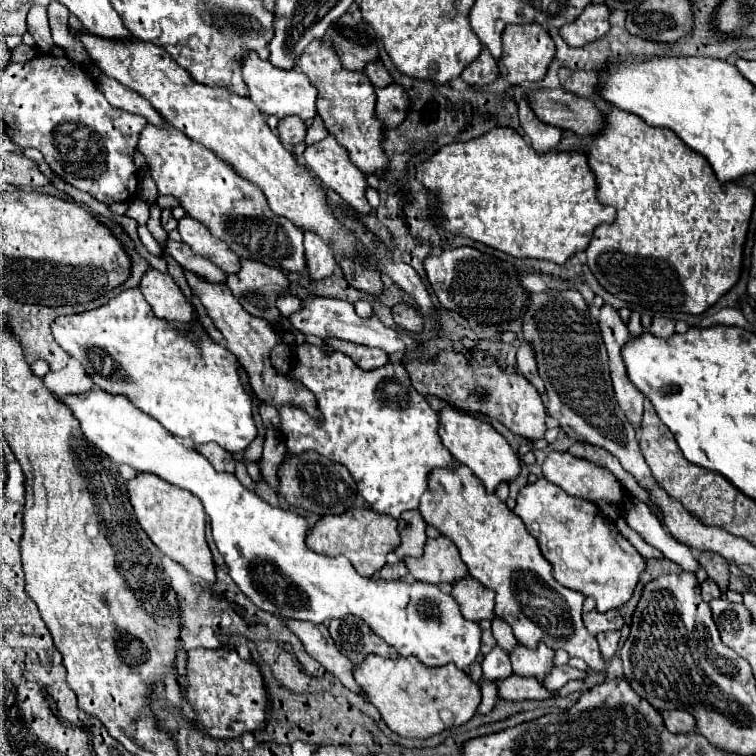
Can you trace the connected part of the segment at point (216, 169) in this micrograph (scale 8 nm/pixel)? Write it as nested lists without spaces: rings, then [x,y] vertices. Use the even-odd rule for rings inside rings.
[[[147,125],[139,137],[137,149],[145,155],[159,193],[175,197],[187,215],[201,221],[215,237],[229,243],[233,253],[283,271],[307,269],[303,229],[295,227],[285,217],[279,221],[279,215],[269,209],[263,191],[235,173],[235,169],[211,149],[191,141],[171,125],[167,125],[167,129]]]

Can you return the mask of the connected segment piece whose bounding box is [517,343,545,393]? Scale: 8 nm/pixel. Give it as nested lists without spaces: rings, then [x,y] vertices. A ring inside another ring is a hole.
[[[521,343],[519,351],[517,351],[517,369],[519,369],[519,373],[521,373],[523,377],[529,379],[529,383],[535,385],[535,389],[537,389],[539,393],[545,391],[543,381],[541,381],[541,377],[539,377],[539,373],[537,373],[535,353],[533,353],[533,347],[531,347],[529,343]]]

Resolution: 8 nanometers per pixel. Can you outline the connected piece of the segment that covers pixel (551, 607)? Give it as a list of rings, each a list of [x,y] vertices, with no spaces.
[[[453,463],[453,469],[433,471],[419,511],[429,525],[435,525],[457,545],[471,577],[497,593],[495,617],[511,625],[519,645],[537,649],[539,643],[545,643],[549,649],[565,649],[571,657],[583,659],[595,673],[607,671],[595,635],[587,633],[581,621],[583,593],[555,581],[551,563],[541,555],[535,537],[527,533],[523,521],[495,493],[485,491],[485,485],[471,469]]]

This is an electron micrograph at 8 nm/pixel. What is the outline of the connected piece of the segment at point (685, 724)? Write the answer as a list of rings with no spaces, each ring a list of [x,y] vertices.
[[[671,709],[671,711],[659,711],[663,717],[665,727],[671,733],[691,733],[695,731],[695,719],[683,711],[683,709]]]

